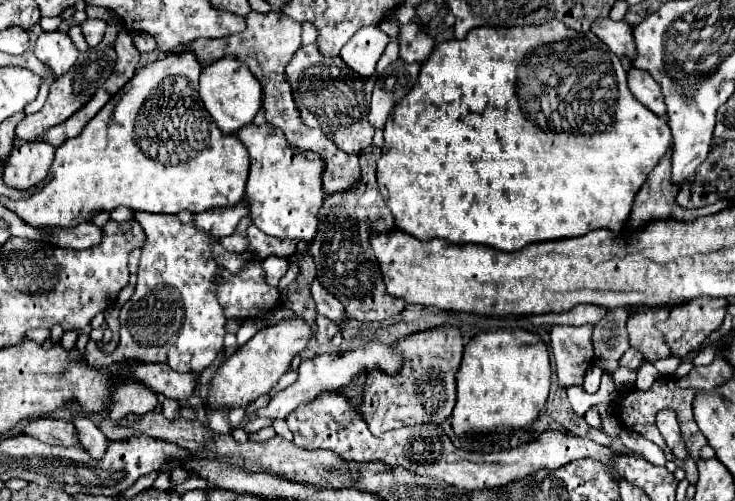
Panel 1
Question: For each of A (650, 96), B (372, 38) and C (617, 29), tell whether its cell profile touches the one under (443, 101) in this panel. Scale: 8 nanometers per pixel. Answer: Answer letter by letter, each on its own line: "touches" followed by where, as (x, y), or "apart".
A: touches (636, 96)
B: apart
C: touches (606, 44)

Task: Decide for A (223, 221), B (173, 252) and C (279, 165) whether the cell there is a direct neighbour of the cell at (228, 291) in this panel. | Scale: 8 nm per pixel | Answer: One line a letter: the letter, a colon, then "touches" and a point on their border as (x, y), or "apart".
A: apart
B: touches (216, 296)
C: apart

